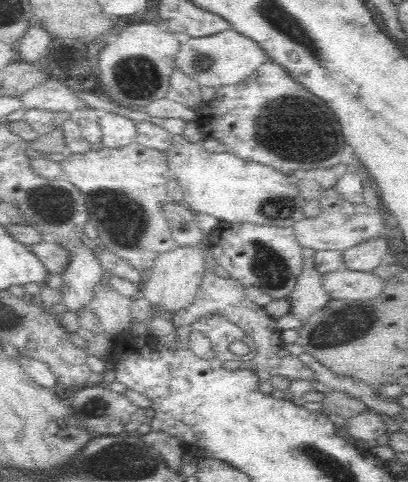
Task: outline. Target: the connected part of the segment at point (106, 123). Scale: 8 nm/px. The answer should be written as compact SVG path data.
M113 112L101 113L101 131L103 146L119 148L136 141L136 123L127 116Z

